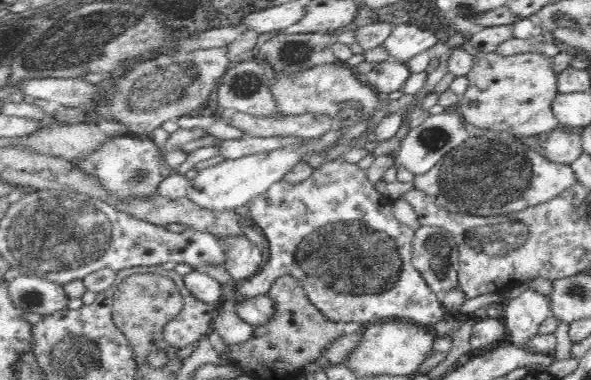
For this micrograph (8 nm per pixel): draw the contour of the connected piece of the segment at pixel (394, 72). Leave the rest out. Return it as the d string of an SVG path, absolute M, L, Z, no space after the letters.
M385 60L375 63L375 66L362 78L377 92L393 93L401 90L407 79L411 75L411 70L406 64L394 60Z

